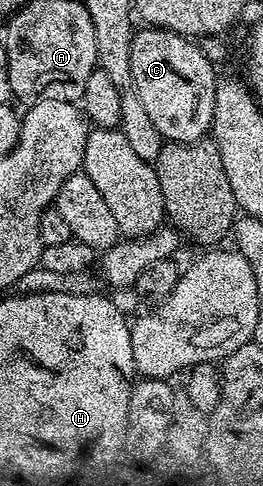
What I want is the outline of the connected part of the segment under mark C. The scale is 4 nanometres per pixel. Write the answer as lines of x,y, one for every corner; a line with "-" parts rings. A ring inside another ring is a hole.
155,27
140,28
137,28
132,35
130,71
134,71
134,87
138,87
138,95
154,122
154,127
158,127
165,141
201,140
212,127
214,95
218,80
214,64
203,54
195,40
183,37
181,33

